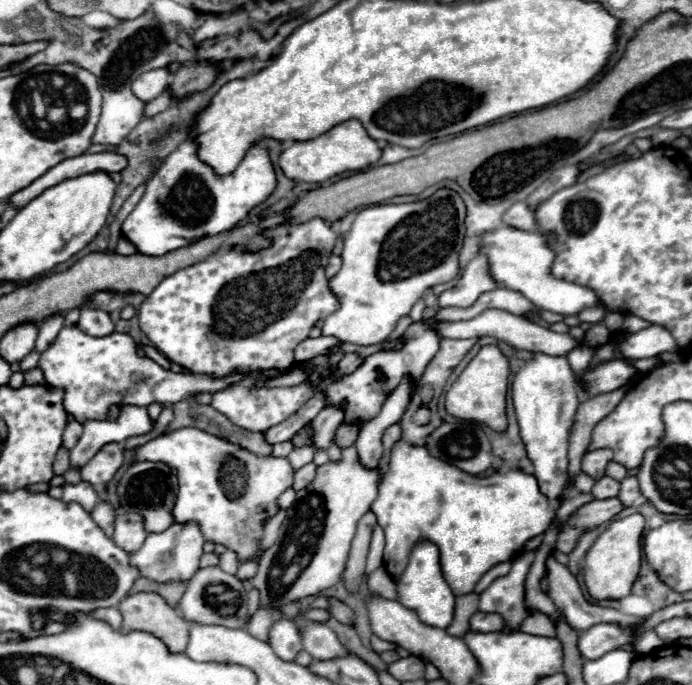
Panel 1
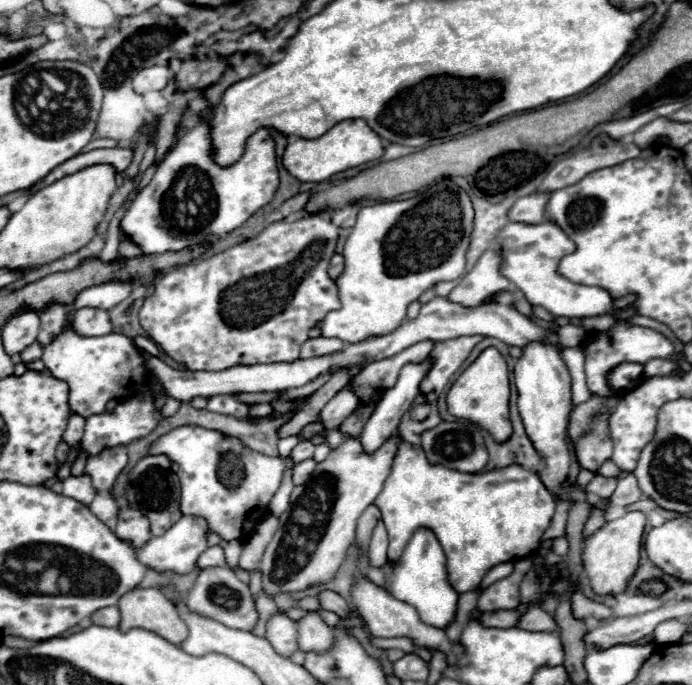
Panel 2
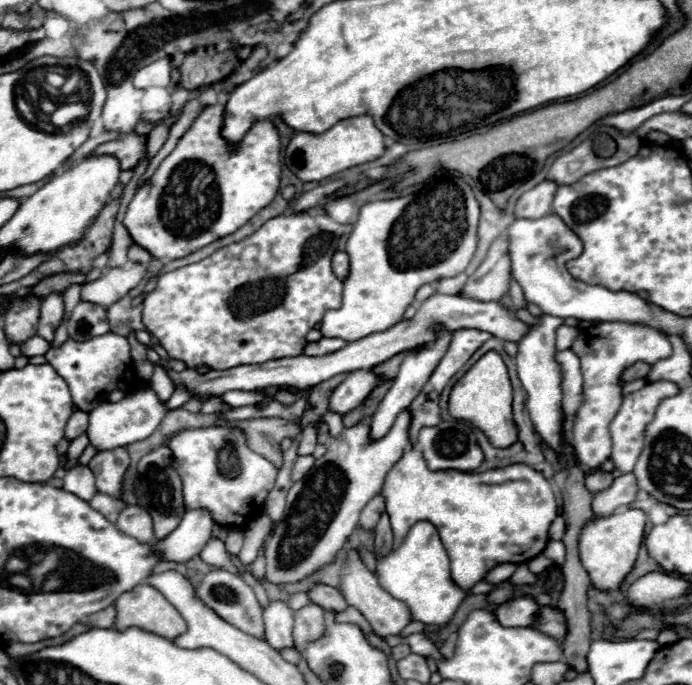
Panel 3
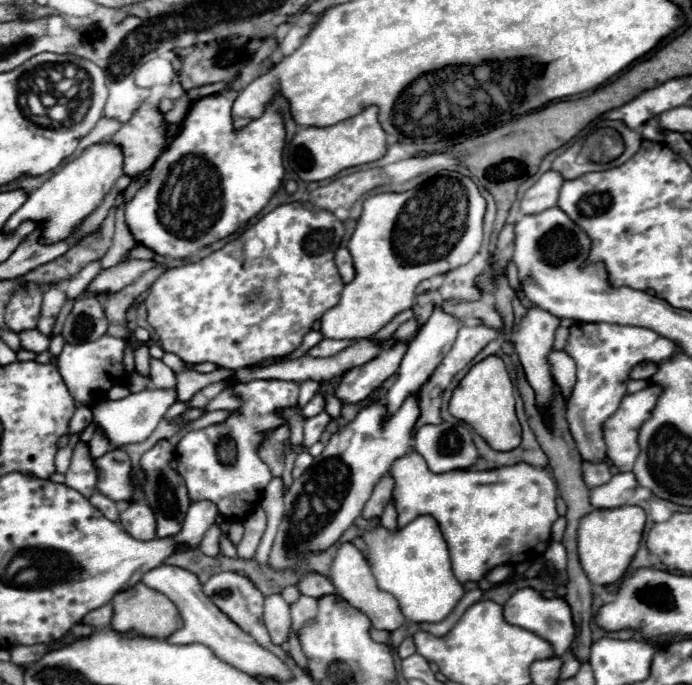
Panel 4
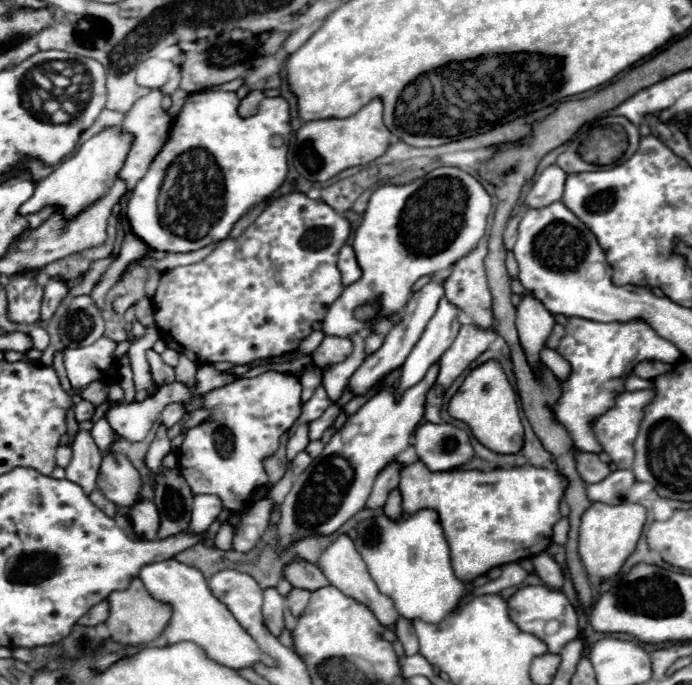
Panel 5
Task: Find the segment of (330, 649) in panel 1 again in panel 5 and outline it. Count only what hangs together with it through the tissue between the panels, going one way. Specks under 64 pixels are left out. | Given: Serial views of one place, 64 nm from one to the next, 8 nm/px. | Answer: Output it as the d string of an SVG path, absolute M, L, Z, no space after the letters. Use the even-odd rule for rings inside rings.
M294 588L294 590L290 592L290 596L286 598L286 606L290 608L290 612L292 612L296 618L300 618L300 616L306 612L308 602L310 602L310 592L298 590L298 588Z

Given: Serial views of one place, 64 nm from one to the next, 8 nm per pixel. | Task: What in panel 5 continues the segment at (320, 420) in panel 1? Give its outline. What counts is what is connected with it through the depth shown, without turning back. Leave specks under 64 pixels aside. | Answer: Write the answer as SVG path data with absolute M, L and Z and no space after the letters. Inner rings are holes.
M430 282L430 284L426 284L422 290L418 290L418 292L412 294L412 298L410 298L410 302L406 304L406 308L398 312L398 314L402 316L400 324L396 324L396 326L388 332L388 336L386 336L382 348L376 350L374 354L366 356L366 360L360 364L360 368L348 378L346 388L348 388L354 396L366 394L366 392L368 392L372 386L376 386L384 376L388 376L392 370L396 370L396 368L400 368L400 366L404 364L404 360L406 360L406 356L410 354L412 346L418 342L418 338L420 338L420 334L424 332L428 320L430 320L432 314L436 312L436 306L438 306L442 294L444 294L444 288L442 288L442 284L438 284L438 282Z

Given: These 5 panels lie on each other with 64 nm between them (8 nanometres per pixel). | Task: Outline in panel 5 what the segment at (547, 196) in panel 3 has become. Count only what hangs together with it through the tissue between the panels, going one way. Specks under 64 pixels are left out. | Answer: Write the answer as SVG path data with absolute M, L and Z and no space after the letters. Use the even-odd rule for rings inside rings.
M556 164L548 166L532 184L530 192L526 194L524 206L526 208L546 208L562 198L566 174Z

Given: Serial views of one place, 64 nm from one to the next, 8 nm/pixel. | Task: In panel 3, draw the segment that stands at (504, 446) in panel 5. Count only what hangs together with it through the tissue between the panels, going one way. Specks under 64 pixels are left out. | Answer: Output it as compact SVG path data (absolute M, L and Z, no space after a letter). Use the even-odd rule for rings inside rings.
M486 352L452 388L448 400L448 412L458 420L468 420L484 434L496 448L506 448L516 442L518 428L512 420L512 386L508 370L498 352Z

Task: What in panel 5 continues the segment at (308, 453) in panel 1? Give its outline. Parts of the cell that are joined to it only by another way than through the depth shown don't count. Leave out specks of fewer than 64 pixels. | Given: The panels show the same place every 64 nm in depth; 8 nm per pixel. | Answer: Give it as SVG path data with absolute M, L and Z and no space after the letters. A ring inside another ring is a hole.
M328 406L328 410L318 420L308 422L308 430L310 430L308 436L310 436L310 440L320 440L320 436L324 434L324 430L328 426L332 426L334 418L338 416L338 412L340 412L340 406Z

